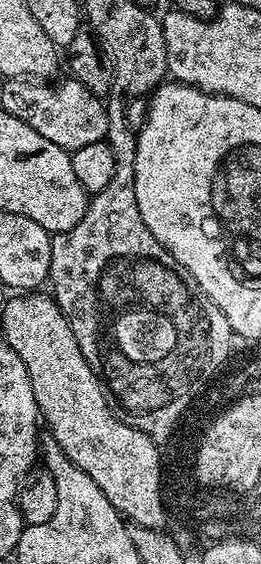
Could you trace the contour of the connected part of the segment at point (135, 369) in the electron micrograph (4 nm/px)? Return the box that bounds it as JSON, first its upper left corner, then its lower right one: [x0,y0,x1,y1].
[48,107,229,441]

